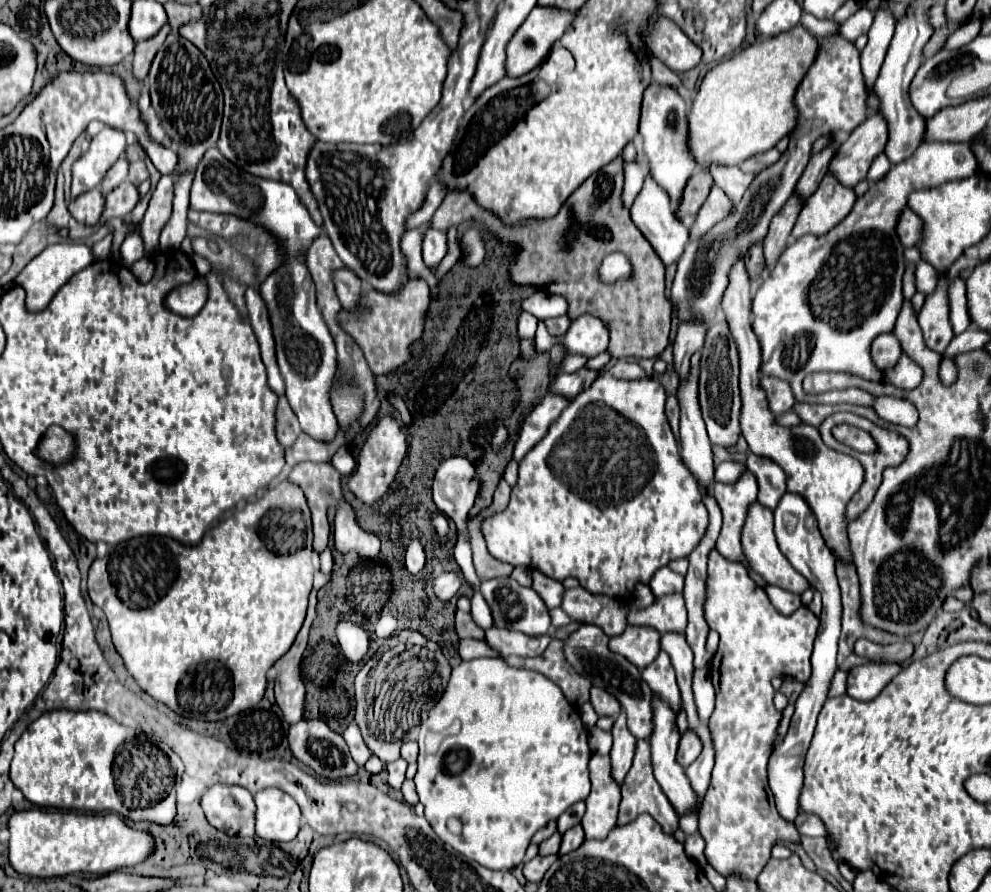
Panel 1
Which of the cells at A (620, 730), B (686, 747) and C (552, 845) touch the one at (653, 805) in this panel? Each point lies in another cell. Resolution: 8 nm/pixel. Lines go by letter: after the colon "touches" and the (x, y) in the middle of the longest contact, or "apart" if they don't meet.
A: touches (632, 761)
B: apart
C: apart

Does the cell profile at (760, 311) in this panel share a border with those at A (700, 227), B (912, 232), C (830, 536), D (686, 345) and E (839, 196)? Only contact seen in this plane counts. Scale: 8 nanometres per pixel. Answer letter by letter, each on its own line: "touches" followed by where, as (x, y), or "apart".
A: apart
B: touches (896, 226)
C: touches (756, 337)
D: apart
E: touches (831, 229)

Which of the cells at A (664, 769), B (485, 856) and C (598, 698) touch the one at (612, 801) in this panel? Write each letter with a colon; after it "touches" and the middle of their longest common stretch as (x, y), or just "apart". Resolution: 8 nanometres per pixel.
A: apart
B: touches (589, 777)
C: apart

